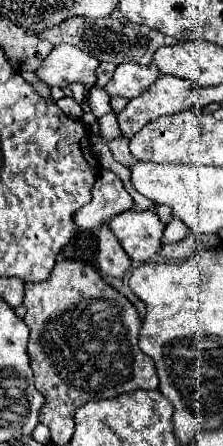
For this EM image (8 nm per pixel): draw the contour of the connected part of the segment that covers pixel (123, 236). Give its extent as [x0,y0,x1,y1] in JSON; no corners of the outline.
[110,210,166,262]

